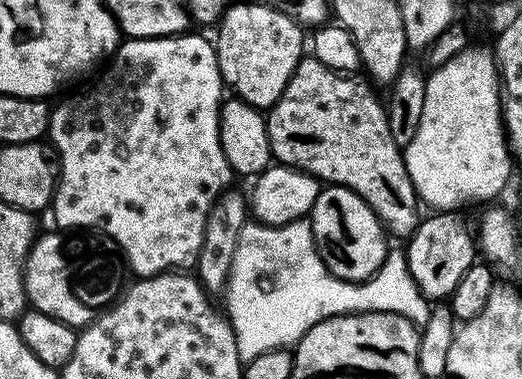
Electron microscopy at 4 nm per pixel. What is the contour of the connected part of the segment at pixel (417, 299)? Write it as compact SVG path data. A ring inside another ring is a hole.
M306 219L294 220L291 224L278 226L258 222L245 223L232 256L229 287L226 292L228 308L226 311L229 313L231 326L235 329L239 358L244 362L266 352L282 349L284 346L298 345L314 324L321 323L329 316L390 311L409 318L416 327L423 328L429 321L432 311L430 301L411 274L404 249L392 247L382 266L370 280L361 283L341 280L332 276L324 264L315 243L315 236L311 232L310 223Z

